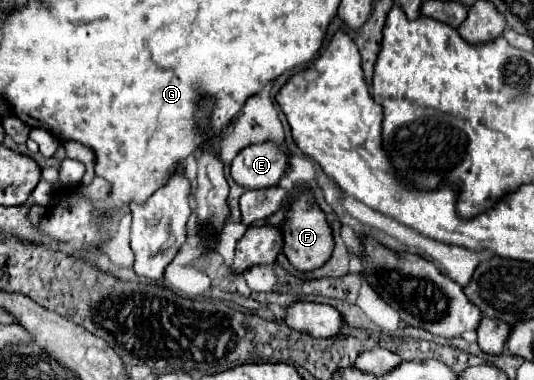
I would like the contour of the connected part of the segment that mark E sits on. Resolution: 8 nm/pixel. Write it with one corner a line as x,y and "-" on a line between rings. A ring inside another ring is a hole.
264,142
242,148
232,160
230,174
242,188
268,188
276,186
288,168
284,148

